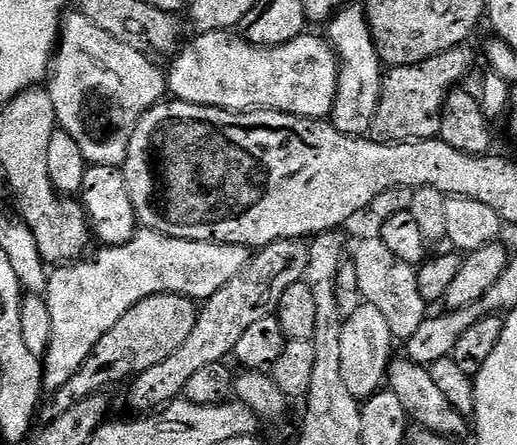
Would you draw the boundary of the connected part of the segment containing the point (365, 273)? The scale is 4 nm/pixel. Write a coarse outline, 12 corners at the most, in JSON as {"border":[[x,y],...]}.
{"border":[[378,236],[352,261],[365,305],[395,340],[428,316],[417,269]]}

